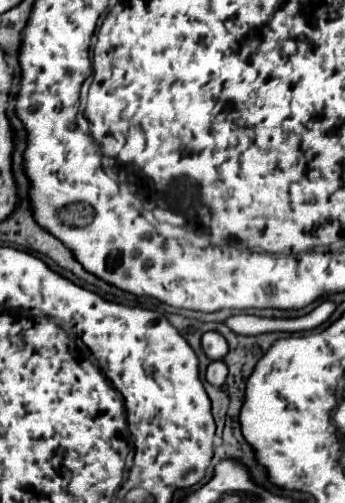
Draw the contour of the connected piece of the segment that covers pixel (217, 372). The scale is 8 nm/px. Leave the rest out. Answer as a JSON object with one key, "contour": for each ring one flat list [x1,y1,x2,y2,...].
{"contour":[[222,360,210,362,210,366,208,366,208,370,206,370,206,380,208,380,210,384,222,386,224,380,226,380,226,376,228,376,228,368,226,368,226,364,224,364]]}

